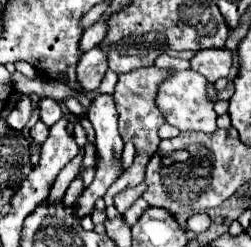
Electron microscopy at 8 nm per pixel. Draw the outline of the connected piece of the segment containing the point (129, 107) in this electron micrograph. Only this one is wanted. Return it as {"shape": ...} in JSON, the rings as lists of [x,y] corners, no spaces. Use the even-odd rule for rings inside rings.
{"shape":[[[157,66],[153,68],[141,68],[137,72],[129,72],[125,76],[119,76],[119,82],[115,86],[115,92],[113,92],[113,98],[115,98],[115,108],[119,112],[119,132],[121,132],[121,138],[123,140],[129,140],[135,144],[135,160],[131,164],[131,168],[119,178],[113,182],[113,186],[109,188],[109,192],[103,196],[105,204],[107,204],[107,210],[113,208],[113,196],[127,190],[127,188],[133,188],[137,186],[139,182],[145,180],[145,166],[147,162],[151,160],[151,156],[157,152],[157,146],[161,142],[159,138],[159,128],[165,124],[165,118],[161,114],[161,110],[157,108],[157,88],[161,82],[165,82],[169,76],[173,74],[173,70],[161,70]]]}

